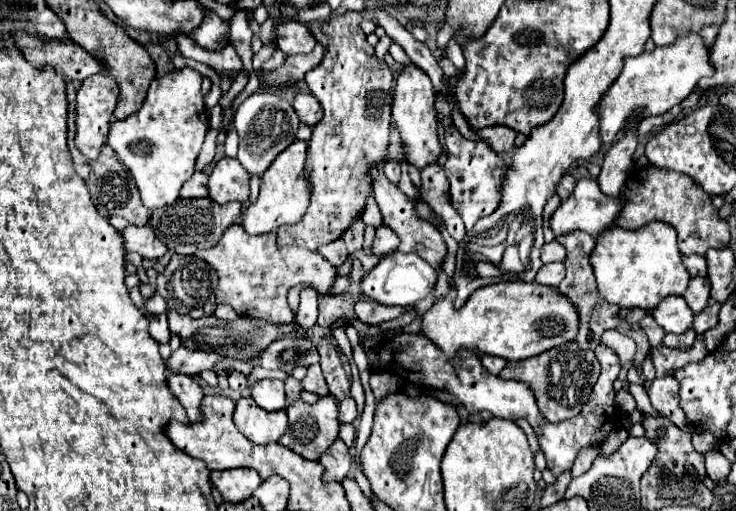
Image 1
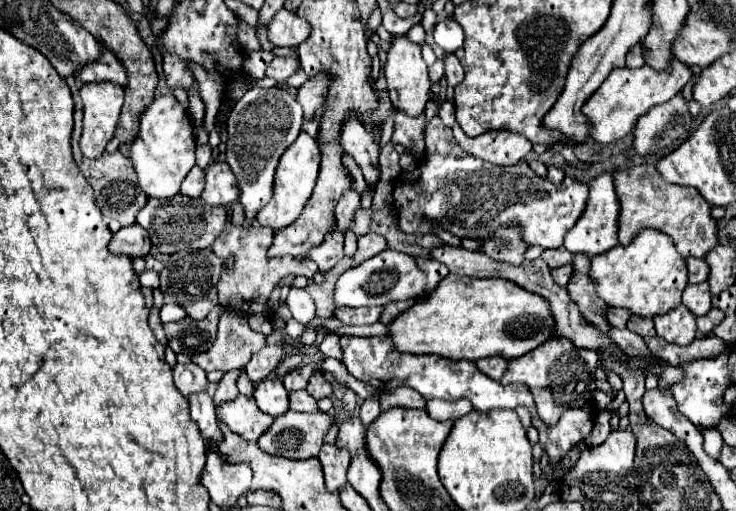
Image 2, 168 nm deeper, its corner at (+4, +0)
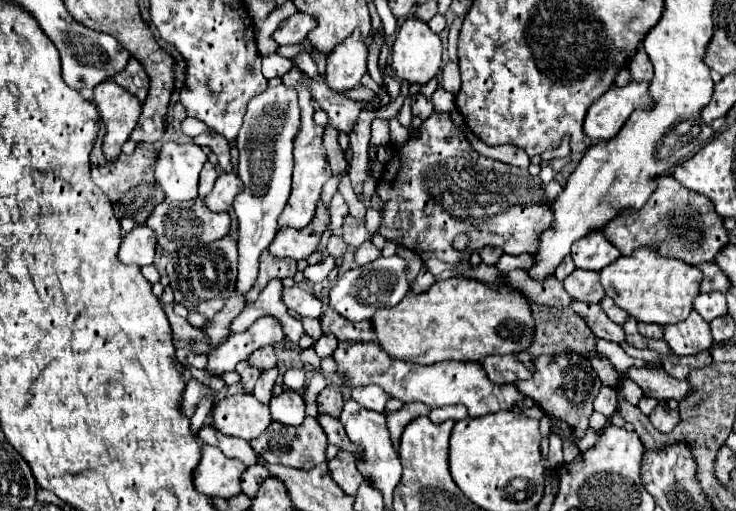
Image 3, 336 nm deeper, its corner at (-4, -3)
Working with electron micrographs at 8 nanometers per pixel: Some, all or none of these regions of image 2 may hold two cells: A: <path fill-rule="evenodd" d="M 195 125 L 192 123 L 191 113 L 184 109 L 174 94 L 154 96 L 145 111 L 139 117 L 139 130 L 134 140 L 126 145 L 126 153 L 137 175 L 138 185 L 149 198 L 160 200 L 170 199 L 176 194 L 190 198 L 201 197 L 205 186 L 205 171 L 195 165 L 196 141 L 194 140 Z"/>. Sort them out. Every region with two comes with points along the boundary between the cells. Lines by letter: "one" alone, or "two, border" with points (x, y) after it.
A: two, border (195, 166), (181, 182), (179, 193)

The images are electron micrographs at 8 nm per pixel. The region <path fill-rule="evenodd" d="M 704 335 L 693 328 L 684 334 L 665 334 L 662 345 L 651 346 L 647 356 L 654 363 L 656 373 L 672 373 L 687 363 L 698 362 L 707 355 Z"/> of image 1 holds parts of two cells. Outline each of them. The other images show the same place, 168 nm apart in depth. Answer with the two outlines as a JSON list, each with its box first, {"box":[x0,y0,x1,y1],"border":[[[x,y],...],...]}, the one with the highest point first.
[{"box":[663,328,696,350],"border":[[[693,328],[688,329],[684,334],[665,334],[663,345],[672,349],[690,350],[692,348],[694,340],[696,339],[696,331]]]},{"box":[647,334,707,373],"border":[[[697,334],[692,348],[690,350],[672,349],[665,345],[651,346],[647,356],[654,363],[656,373],[668,373],[672,369],[672,373],[676,369],[684,367],[687,363],[698,362],[707,355],[706,345],[704,345],[704,335]]]}]

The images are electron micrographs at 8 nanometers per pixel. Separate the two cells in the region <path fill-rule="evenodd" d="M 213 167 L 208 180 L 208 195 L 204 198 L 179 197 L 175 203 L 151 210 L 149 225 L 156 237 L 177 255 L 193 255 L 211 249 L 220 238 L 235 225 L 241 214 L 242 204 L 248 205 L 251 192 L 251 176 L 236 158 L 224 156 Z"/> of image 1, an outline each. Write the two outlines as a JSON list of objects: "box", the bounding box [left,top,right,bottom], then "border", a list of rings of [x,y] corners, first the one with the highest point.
[{"box":[208,156,251,205],"border":[[[224,156],[213,167],[208,180],[208,197],[216,204],[238,202],[248,205],[251,176],[236,158]]]},{"box":[148,196,242,256],"border":[[[208,196],[204,198],[179,197],[175,203],[151,210],[148,223],[156,237],[159,237],[160,241],[167,245],[169,252],[177,255],[195,256],[195,253],[211,249],[218,244],[227,229],[238,221],[242,206],[238,202],[219,205]]]}]

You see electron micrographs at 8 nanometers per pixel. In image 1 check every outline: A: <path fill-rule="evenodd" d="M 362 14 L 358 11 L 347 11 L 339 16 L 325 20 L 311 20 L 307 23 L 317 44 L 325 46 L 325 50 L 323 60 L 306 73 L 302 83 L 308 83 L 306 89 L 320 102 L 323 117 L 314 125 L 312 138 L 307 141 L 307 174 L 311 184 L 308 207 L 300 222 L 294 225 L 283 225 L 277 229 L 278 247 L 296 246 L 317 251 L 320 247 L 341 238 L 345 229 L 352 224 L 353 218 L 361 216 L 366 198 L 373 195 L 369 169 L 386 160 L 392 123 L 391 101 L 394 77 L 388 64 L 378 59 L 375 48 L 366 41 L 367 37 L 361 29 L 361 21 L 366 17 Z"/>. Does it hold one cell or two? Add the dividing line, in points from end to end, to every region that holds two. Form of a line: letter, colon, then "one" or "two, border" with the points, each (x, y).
A: one

